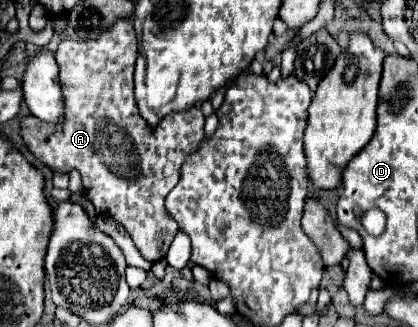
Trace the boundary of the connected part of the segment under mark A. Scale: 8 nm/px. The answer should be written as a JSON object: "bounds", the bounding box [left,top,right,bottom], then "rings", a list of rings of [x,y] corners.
{"bounds":[22,20,204,262],"rings":[[[118,20],[96,40],[62,40],[56,50],[56,62],[60,66],[60,86],[66,102],[64,122],[54,126],[34,116],[28,116],[22,118],[22,136],[26,140],[26,146],[54,172],[64,174],[76,168],[82,176],[84,190],[96,206],[96,210],[100,214],[110,214],[114,220],[118,220],[132,236],[140,254],[150,262],[158,262],[166,256],[174,236],[180,230],[176,220],[170,214],[166,214],[164,198],[178,184],[180,166],[184,158],[190,152],[194,152],[204,138],[204,114],[198,106],[190,106],[182,112],[170,112],[156,126],[146,124],[146,120],[138,112],[134,96],[132,72],[136,54],[138,40],[134,34],[132,20]]]}

